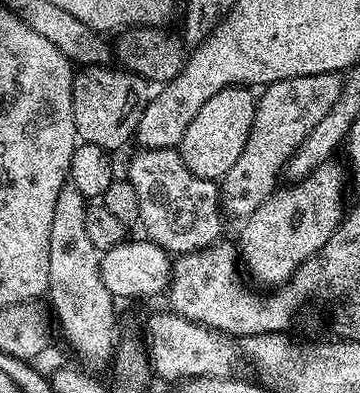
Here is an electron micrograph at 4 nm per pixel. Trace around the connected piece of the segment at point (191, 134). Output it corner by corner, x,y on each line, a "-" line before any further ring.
236,86
213,94
213,98
209,98
209,102
205,102
205,106
201,106
193,120
185,126
177,151
187,169
197,178
218,181
241,154
251,133
252,114
255,112
256,97
253,92
251,96
251,92
250,87

